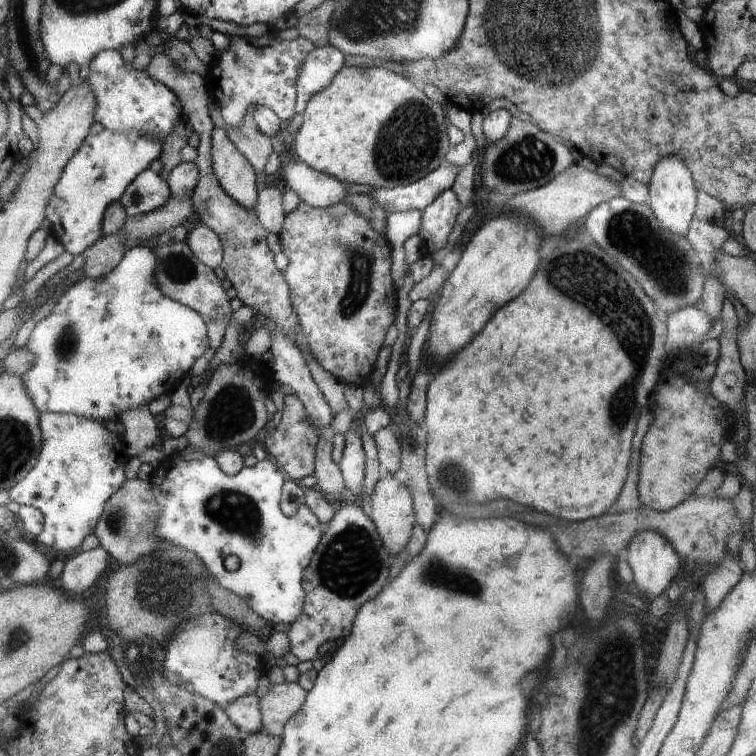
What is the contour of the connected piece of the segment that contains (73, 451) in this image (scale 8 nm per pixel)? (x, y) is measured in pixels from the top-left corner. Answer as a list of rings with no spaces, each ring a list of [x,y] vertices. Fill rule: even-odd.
[[[46,412],[40,416],[40,427],[44,443],[36,467],[10,490],[10,498],[19,505],[29,505],[40,510],[45,517],[44,531],[38,536],[40,541],[51,548],[69,552],[83,544],[89,534],[96,534],[96,526],[104,515],[105,504],[125,484],[125,466],[123,460],[127,454],[126,442],[121,442],[105,423],[75,414]]]

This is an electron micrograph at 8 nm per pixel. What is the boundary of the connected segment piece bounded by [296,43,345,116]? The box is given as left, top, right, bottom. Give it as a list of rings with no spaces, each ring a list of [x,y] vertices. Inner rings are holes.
[[[329,43],[327,46],[317,47],[309,56],[305,57],[300,66],[299,80],[296,82],[298,99],[297,114],[303,116],[311,97],[325,90],[344,67],[345,53]]]

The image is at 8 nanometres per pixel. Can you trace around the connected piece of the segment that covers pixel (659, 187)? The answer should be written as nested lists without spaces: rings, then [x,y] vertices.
[[[665,155],[656,160],[649,183],[646,184],[648,198],[646,205],[652,209],[658,223],[670,233],[684,237],[695,208],[696,188],[690,172],[677,155]]]

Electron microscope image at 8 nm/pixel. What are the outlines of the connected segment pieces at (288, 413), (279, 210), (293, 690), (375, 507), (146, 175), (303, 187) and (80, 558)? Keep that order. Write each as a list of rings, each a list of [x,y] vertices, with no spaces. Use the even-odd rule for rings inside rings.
[[[295,394],[285,396],[282,411],[282,418],[275,432],[265,436],[265,448],[276,458],[275,463],[287,477],[298,482],[301,478],[314,476],[316,473],[316,450],[320,434],[309,418],[306,406],[299,396]]]
[[[268,186],[258,192],[258,212],[262,225],[269,231],[279,236],[284,227],[286,219],[285,208],[283,208],[284,190],[275,186]]]
[[[297,682],[271,685],[269,692],[260,699],[265,730],[281,737],[285,725],[303,708],[307,697],[308,691]]]
[[[385,471],[385,474],[380,478],[380,481],[377,481],[376,487],[369,497],[371,498],[372,506],[370,517],[377,525],[383,544],[395,556],[398,552],[407,548],[408,542],[412,538],[413,529],[418,521],[412,492],[409,492],[406,479],[402,474]]]
[[[153,170],[142,172],[120,198],[129,217],[137,219],[157,210],[172,199],[172,188],[165,178]]]
[[[298,160],[293,164],[282,165],[284,178],[299,199],[312,207],[324,209],[342,203],[350,195],[347,183],[311,168]]]
[[[100,544],[88,551],[77,553],[66,562],[63,571],[61,572],[61,586],[63,590],[72,597],[81,598],[81,594],[83,594],[87,588],[91,588],[91,586],[93,586],[93,584],[107,572],[111,560],[112,556]]]

